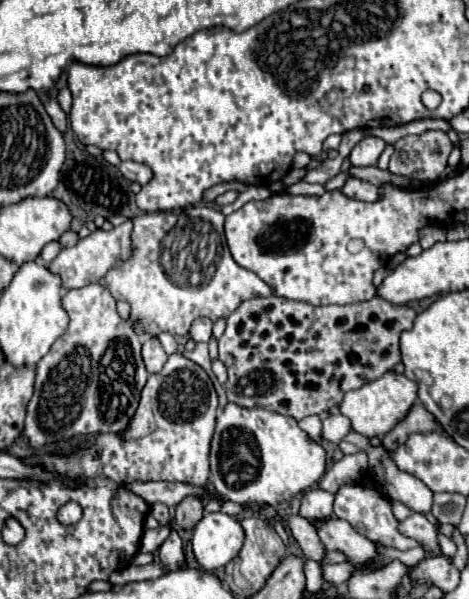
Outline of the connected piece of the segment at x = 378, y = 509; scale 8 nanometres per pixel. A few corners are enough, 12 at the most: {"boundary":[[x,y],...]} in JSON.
{"boundary":[[364,482],[336,492],[334,516],[384,548],[418,546],[390,500]]}

